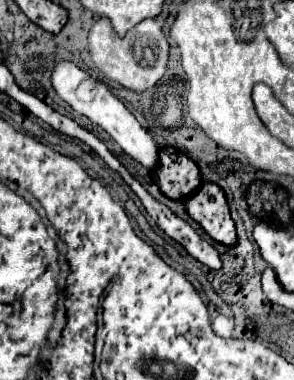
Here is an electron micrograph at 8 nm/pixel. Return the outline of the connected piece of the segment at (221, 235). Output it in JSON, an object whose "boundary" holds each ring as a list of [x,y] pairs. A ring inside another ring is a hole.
{"boundary":[[[202,183],[200,191],[192,199],[184,201],[188,215],[218,243],[236,245],[236,227],[230,217],[230,209],[224,191],[216,183]]]}

